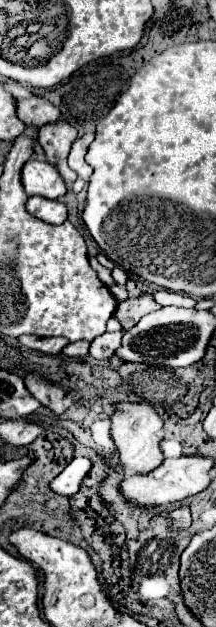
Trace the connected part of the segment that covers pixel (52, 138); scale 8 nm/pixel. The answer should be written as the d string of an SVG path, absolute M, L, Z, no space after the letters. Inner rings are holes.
M65 120L49 122L39 128L39 144L45 150L47 162L59 170L59 174L65 178L67 184L73 184L77 180L77 174L67 166L67 156L75 138L77 130Z

